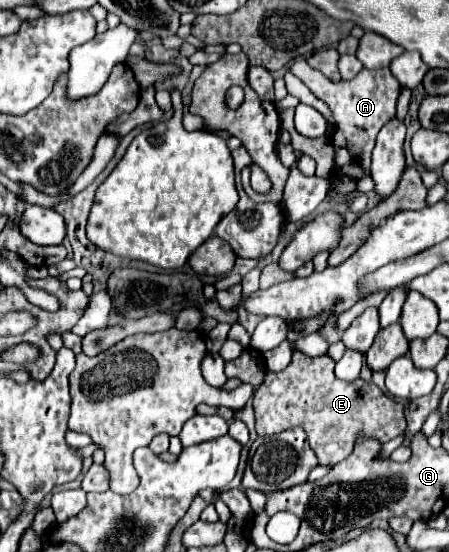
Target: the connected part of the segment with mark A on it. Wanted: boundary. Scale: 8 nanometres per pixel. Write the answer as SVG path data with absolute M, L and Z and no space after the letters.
M303 58L295 60L289 70L319 100L323 100L335 116L335 130L331 136L331 142L335 146L335 176L349 176L353 180L361 180L363 176L369 176L369 164L377 134L385 122L395 118L395 104L401 92L399 80L391 74L389 68L379 68L379 70L363 68L353 80L331 82L319 70L311 68Z

